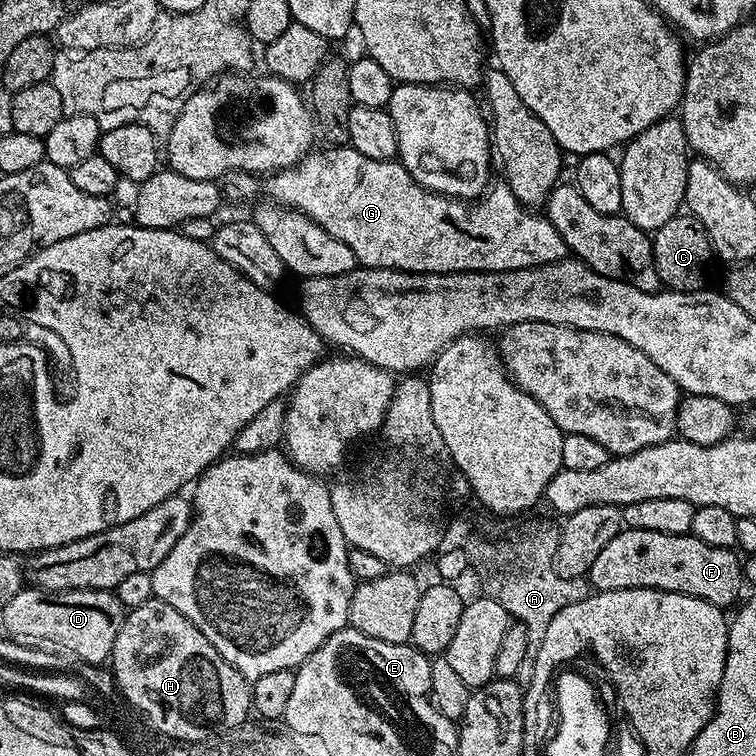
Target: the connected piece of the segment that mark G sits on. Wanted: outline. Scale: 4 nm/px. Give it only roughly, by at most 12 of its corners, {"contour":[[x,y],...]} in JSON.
{"contour":[[313,150],[275,203],[398,272],[513,272],[569,255],[493,183],[471,202],[395,159]]}

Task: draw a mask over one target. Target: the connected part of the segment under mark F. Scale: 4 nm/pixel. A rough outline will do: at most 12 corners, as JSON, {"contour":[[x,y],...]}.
{"contour":[[623,527],[586,579],[727,609],[742,560],[691,534]]}

